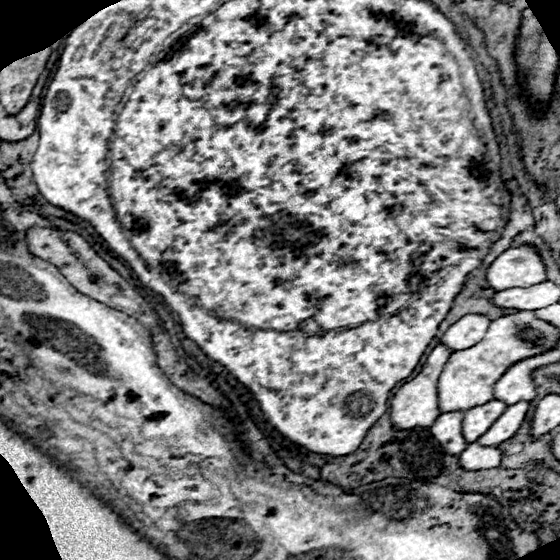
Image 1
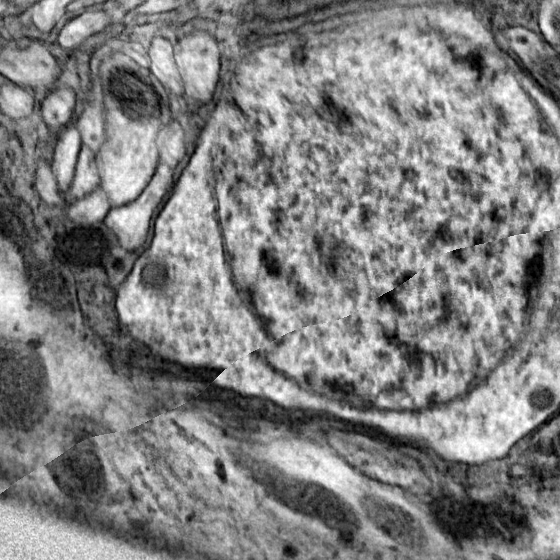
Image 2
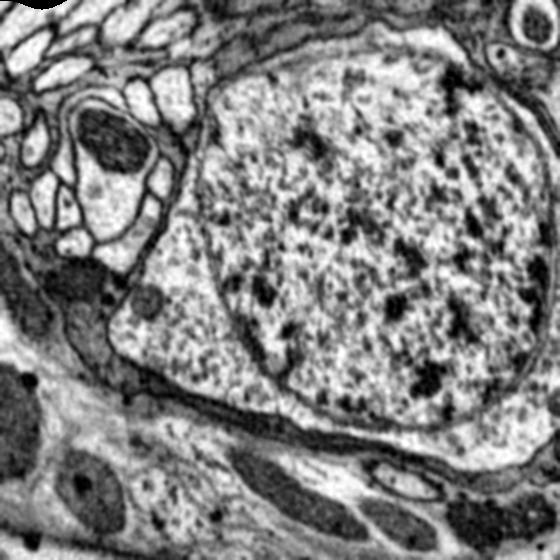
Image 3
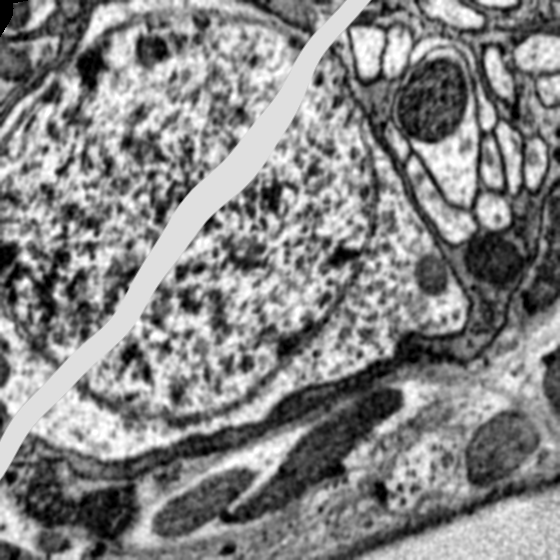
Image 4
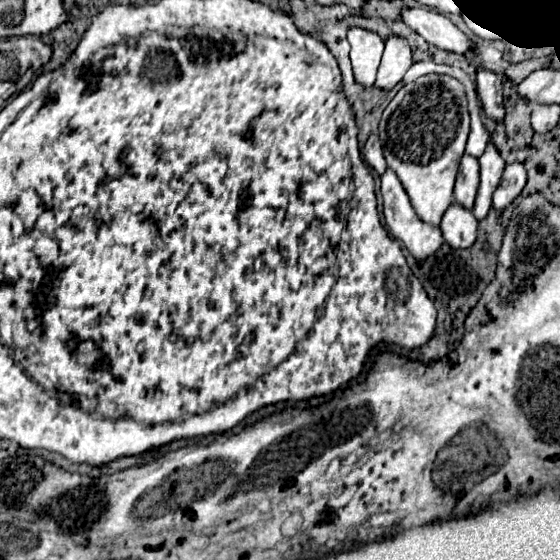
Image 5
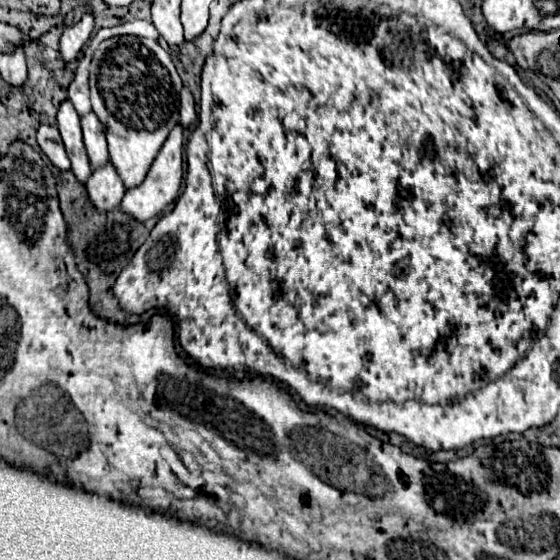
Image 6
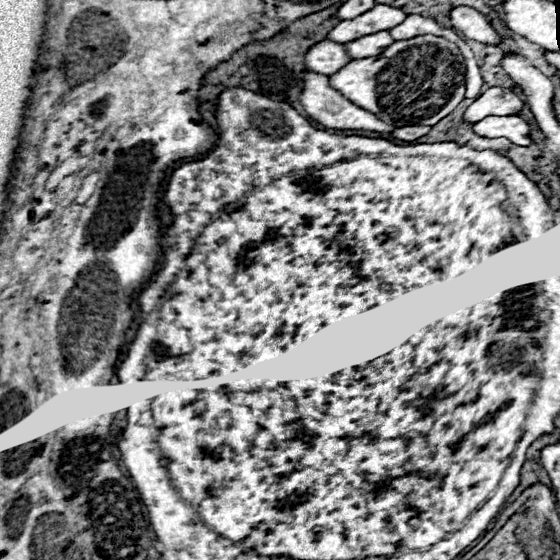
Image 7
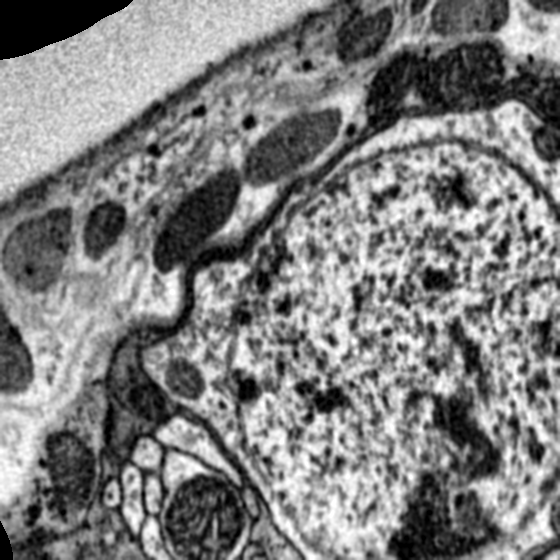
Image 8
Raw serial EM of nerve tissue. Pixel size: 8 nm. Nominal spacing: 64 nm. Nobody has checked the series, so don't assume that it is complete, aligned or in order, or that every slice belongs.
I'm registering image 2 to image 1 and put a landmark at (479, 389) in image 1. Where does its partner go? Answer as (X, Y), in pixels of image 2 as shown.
(108, 167)

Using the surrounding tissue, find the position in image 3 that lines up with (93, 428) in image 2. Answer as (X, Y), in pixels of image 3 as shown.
(94, 476)

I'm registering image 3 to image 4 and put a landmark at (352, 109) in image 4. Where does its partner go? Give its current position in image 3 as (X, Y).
(203, 138)

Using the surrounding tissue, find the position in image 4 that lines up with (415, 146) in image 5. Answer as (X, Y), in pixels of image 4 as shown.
(427, 121)

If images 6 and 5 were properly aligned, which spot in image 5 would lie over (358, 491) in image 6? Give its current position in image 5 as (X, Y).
(176, 505)

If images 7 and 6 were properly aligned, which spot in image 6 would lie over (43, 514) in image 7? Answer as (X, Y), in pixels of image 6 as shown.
(495, 536)

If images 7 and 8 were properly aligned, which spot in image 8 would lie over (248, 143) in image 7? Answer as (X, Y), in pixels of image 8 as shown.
(188, 348)

